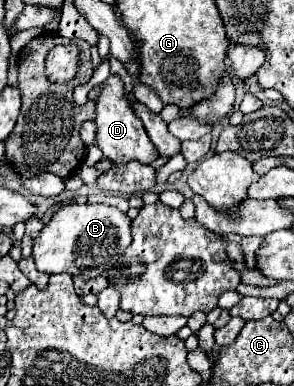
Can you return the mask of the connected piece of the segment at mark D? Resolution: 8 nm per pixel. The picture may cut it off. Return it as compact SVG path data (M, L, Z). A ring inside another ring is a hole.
M109 75L101 85L101 93L95 99L95 125L97 125L97 145L111 163L127 163L131 159L139 163L151 163L157 159L157 149L153 147L141 119L135 115L131 103L125 97L123 81L119 75Z

